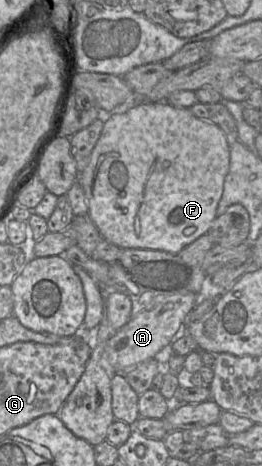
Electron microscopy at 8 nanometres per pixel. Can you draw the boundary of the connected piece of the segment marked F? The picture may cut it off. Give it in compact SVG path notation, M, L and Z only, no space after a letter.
M142 101L135 105L123 105L116 111L105 115L105 123L86 168L79 174L79 182L85 192L88 214L104 240L121 249L153 249L178 253L200 236L208 233L214 219L219 201L223 195L225 177L230 168L230 146L223 130L211 121L202 120L192 114L190 109L176 107L167 101Z

